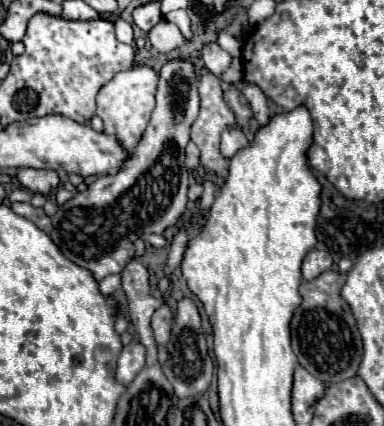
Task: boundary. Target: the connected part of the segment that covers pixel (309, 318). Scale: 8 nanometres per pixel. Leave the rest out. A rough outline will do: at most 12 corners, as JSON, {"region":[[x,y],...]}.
{"region":[[344,277],[302,281],[290,325],[298,363],[324,383],[354,377],[362,339]]}

